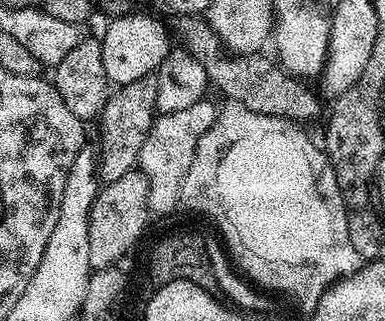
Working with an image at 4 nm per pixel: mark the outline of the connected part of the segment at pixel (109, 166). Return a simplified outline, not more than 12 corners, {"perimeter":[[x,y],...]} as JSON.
{"perimeter":[[156,77],[110,93],[99,174],[137,166],[155,121]]}

